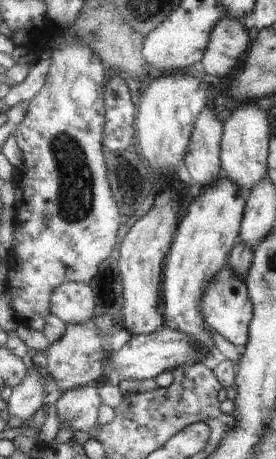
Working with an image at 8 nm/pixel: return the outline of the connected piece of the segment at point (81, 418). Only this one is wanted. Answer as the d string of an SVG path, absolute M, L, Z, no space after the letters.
M98 384L81 386L62 393L55 403L60 428L73 432L89 432L99 427L99 408L103 400L99 396Z

